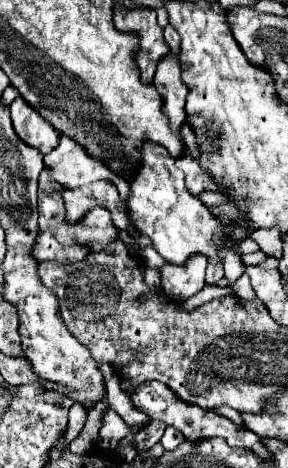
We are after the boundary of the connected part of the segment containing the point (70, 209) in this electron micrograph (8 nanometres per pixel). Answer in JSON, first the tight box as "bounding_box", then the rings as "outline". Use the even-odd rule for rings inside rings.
{"bounding_box":[63,180,129,230],"outline":[[[97,180],[87,186],[67,190],[63,194],[65,204],[67,204],[67,222],[77,224],[83,220],[83,216],[95,208],[103,206],[113,214],[113,222],[117,228],[127,230],[129,226],[129,212],[125,208],[125,202],[119,198],[117,186],[111,180]]]}

